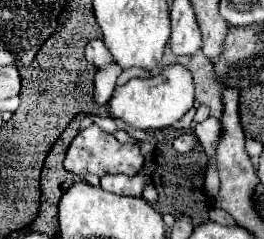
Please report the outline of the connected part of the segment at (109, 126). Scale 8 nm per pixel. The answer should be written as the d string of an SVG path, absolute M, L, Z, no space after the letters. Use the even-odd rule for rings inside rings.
M89 114L89 116L91 117L93 123L99 125L99 127L102 128L104 131L110 134L114 134L117 131L115 121L111 117L101 117L92 114Z

